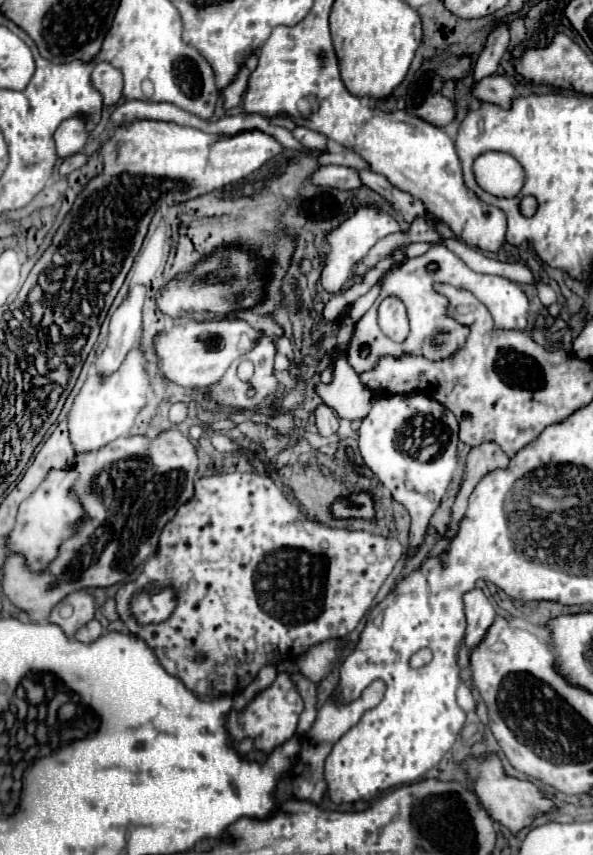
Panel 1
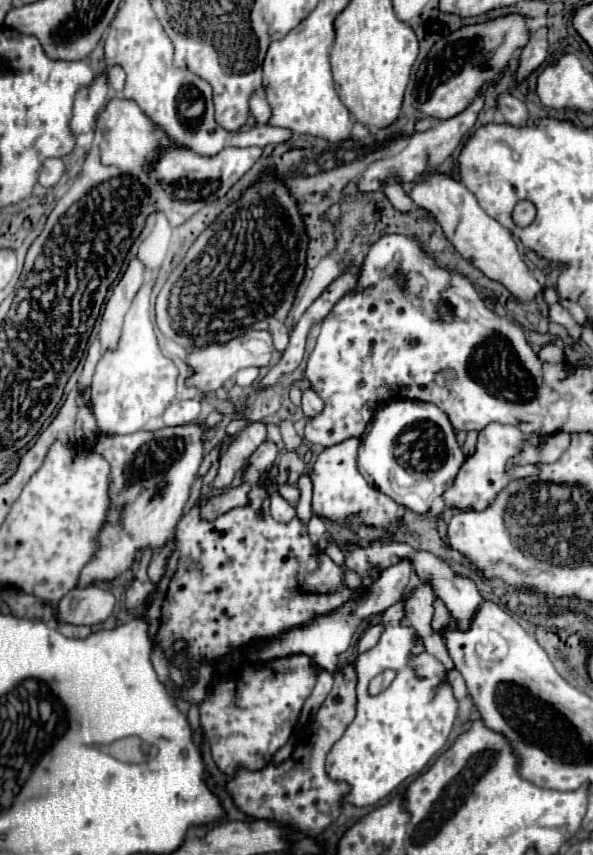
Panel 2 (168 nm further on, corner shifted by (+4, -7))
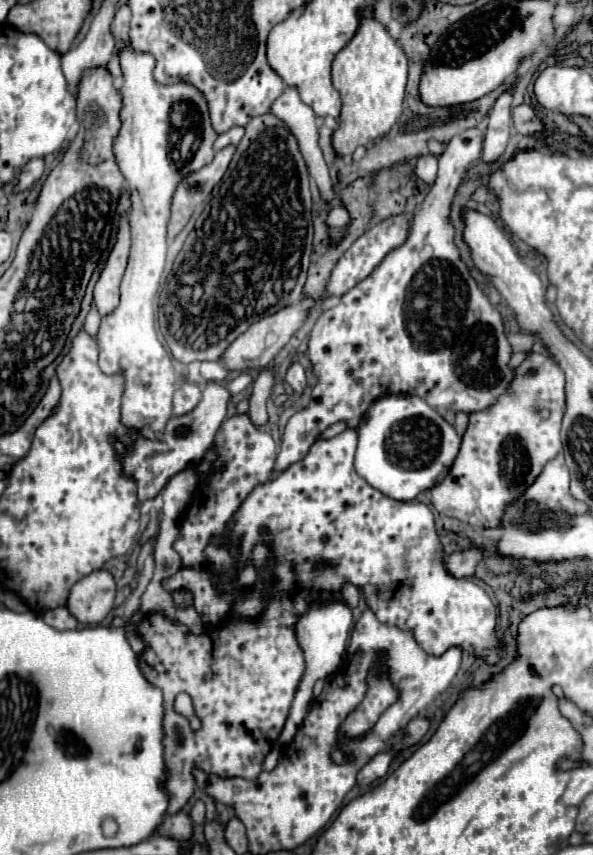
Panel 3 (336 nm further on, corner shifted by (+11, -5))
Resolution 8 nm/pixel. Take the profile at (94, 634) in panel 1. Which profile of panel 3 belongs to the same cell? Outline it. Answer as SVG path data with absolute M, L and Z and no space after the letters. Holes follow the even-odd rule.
M54 608L44 614L44 620L56 630L74 630L78 626L76 618L66 608Z

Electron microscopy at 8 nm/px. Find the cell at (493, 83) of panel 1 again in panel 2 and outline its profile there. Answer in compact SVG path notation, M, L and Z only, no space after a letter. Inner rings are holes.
M501 94L497 106L499 106L501 114L505 116L505 120L507 120L511 126L525 126L525 124L527 124L529 112L527 112L525 102L521 102L519 98L515 98L515 96L511 96L511 94Z

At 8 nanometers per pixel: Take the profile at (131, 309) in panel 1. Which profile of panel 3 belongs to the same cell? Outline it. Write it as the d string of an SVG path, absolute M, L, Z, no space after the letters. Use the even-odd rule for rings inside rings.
M122 218L114 250L94 288L94 302L96 302L100 316L108 316L118 308L120 282L128 264L128 254L130 254L130 226L128 226L128 220Z

